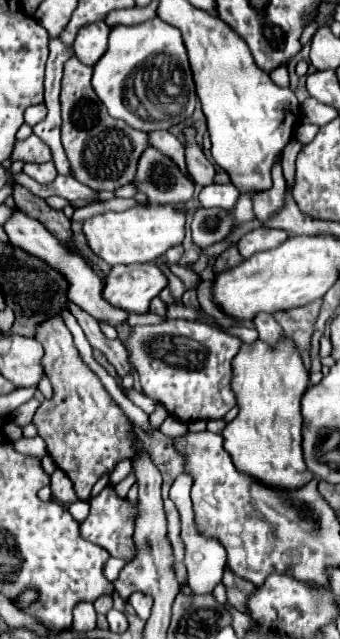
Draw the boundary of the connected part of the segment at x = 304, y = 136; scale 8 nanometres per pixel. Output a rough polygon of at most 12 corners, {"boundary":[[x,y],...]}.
{"boundary":[[300,124],[296,130],[302,145],[310,143],[319,127]]}

